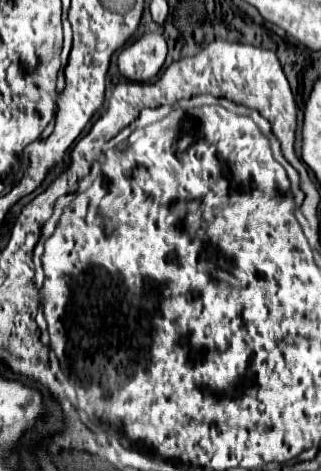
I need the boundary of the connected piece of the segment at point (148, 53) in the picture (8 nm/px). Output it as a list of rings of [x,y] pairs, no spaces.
[[[145,32],[131,46],[123,46],[117,58],[117,66],[127,80],[149,82],[165,64],[165,56],[165,38],[157,32]]]

